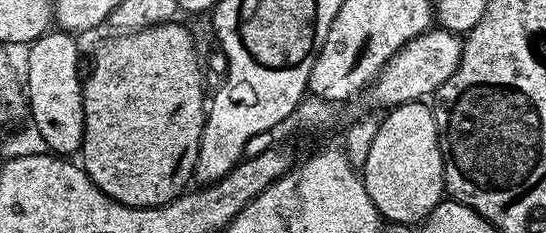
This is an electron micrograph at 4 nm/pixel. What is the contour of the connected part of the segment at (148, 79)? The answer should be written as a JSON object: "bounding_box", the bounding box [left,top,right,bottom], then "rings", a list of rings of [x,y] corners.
{"bounding_box":[82,23,206,209],"rings":[[[165,23],[152,25],[137,33],[121,33],[109,36],[109,41],[96,53],[92,61],[92,70],[87,70],[82,81],[84,90],[84,144],[82,146],[82,168],[89,179],[101,189],[111,200],[120,205],[128,205],[131,209],[159,209],[161,205],[169,205],[174,198],[189,188],[188,180],[193,180],[196,172],[196,160],[200,150],[200,140],[204,130],[206,116],[206,93],[204,97],[204,77],[200,74],[200,65],[196,62],[196,49],[192,46],[192,37],[184,25]]]}

